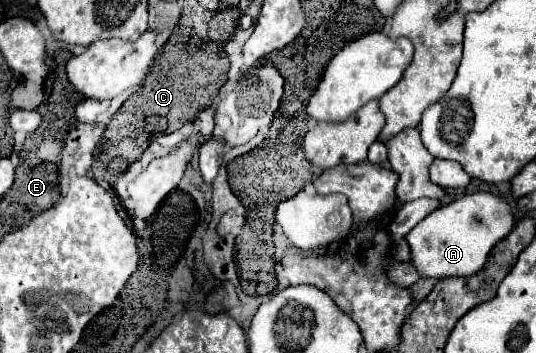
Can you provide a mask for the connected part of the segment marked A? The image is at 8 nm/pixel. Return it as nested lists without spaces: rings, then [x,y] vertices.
[[[469,193],[455,199],[451,205],[435,209],[423,221],[419,221],[411,233],[407,235],[407,243],[411,247],[411,265],[423,279],[447,279],[447,277],[469,277],[477,273],[485,261],[489,251],[497,241],[501,241],[511,229],[515,221],[511,209],[505,201],[491,193]]]

